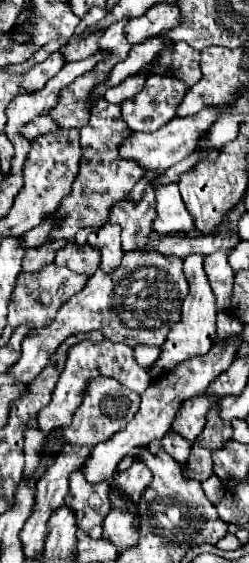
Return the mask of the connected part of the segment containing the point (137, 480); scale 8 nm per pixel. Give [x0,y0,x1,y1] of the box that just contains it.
[114,461,152,503]

